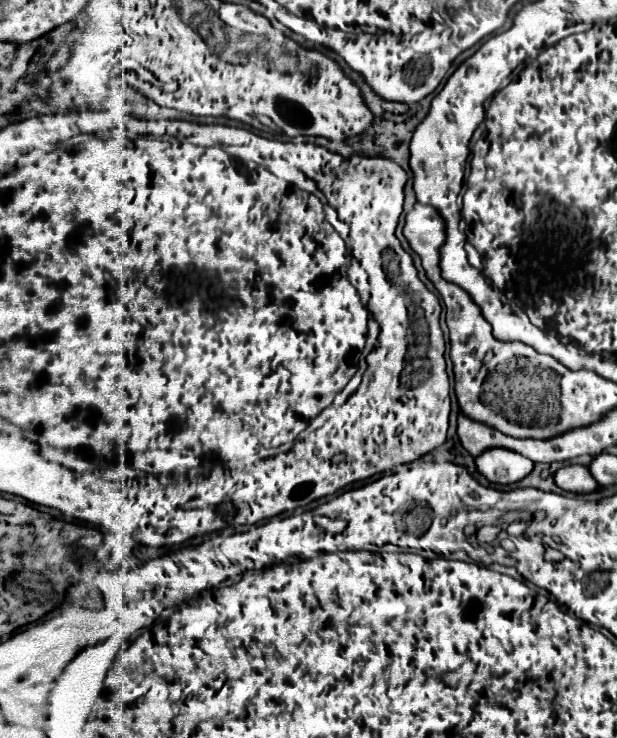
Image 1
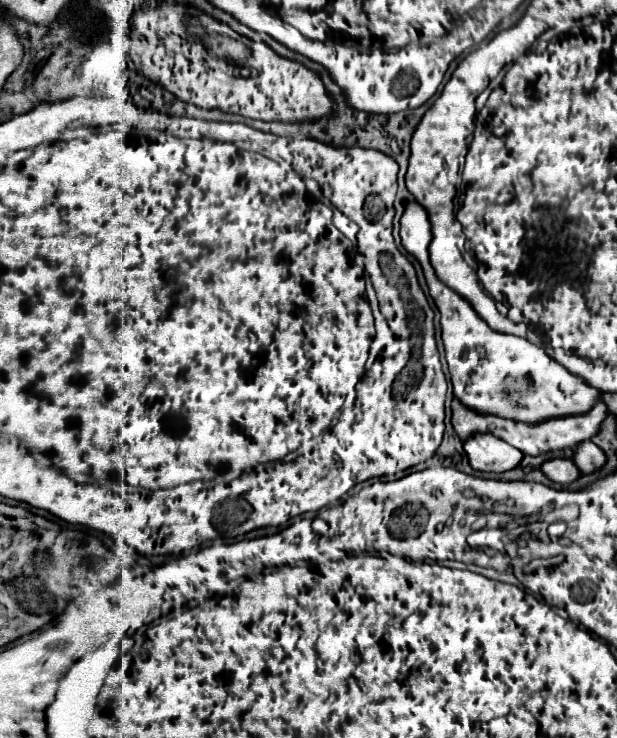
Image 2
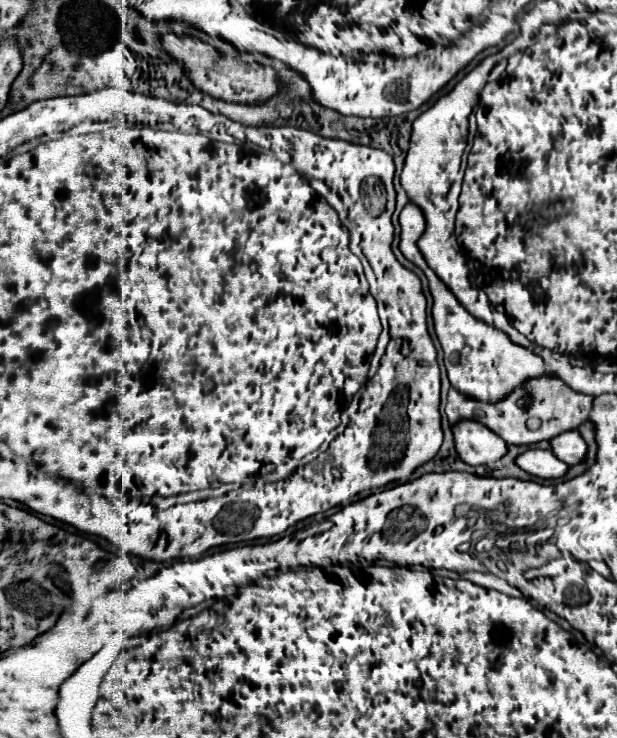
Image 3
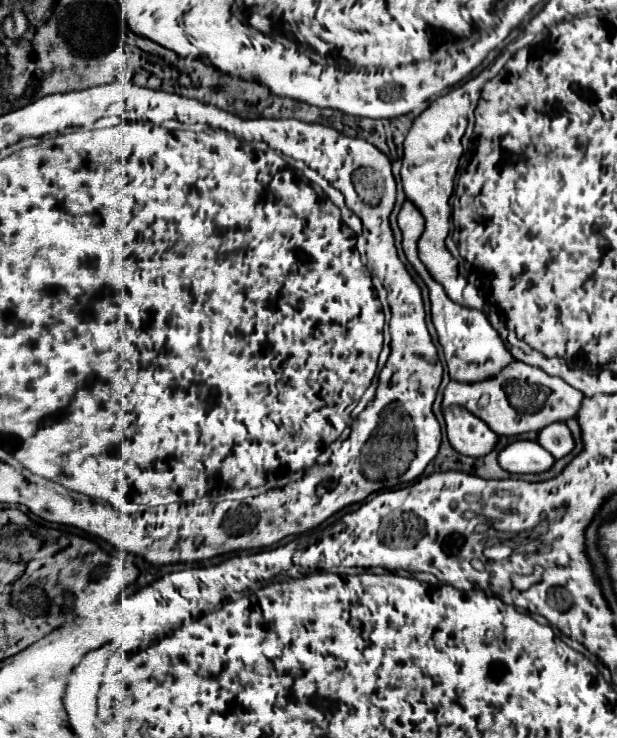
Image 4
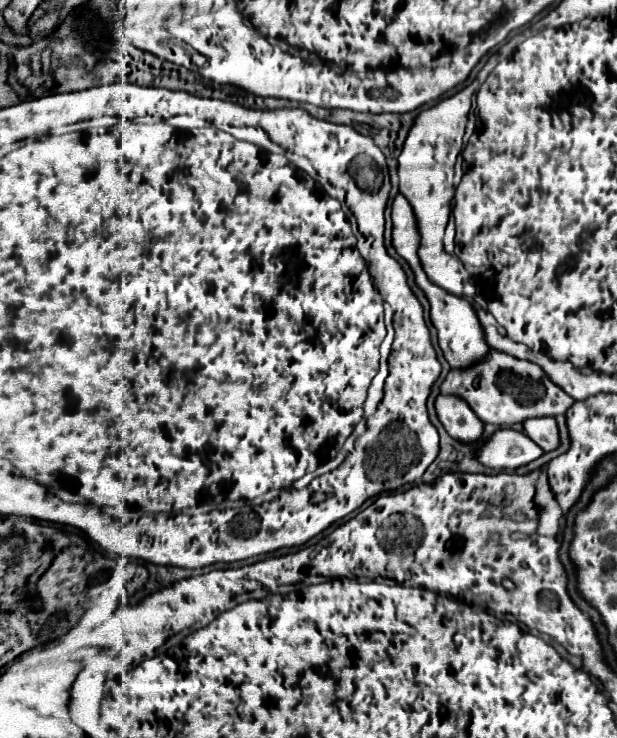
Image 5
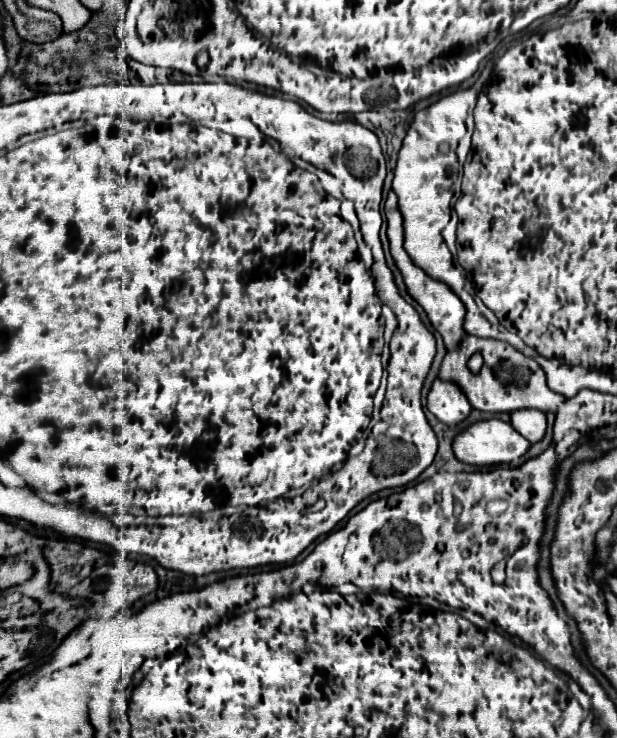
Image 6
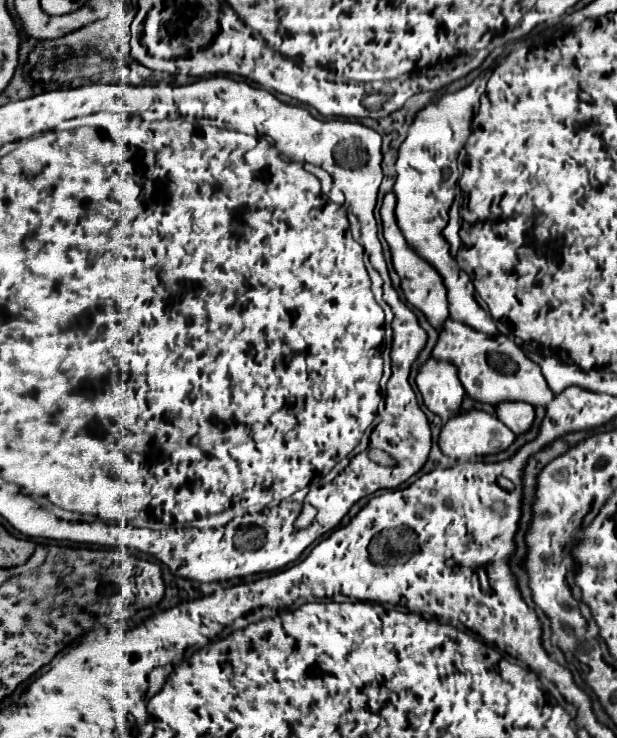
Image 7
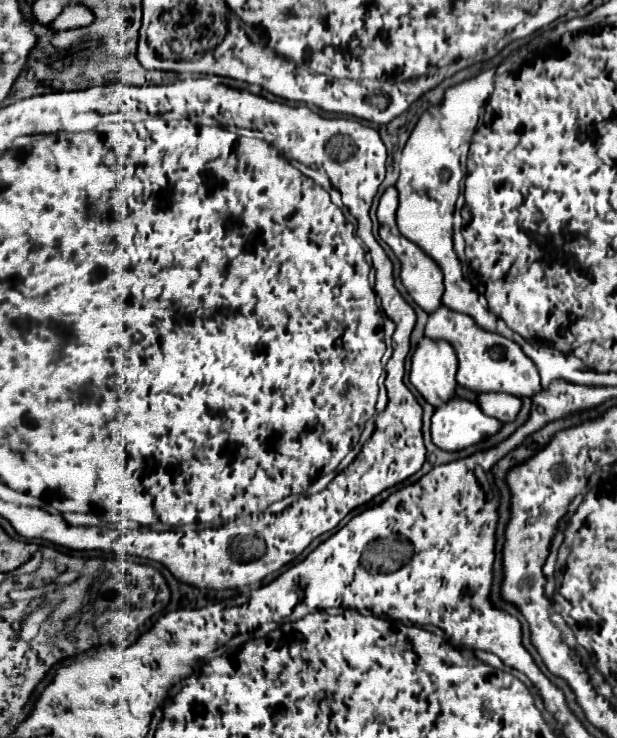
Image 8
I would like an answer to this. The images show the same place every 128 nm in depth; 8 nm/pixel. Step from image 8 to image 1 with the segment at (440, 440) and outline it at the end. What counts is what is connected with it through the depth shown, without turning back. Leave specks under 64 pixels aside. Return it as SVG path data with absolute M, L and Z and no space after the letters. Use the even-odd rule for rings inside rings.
M572 464L572 466L564 466L556 472L554 476L556 484L572 494L592 494L596 492L600 486L594 480L594 476L590 474L588 468L580 466L580 464Z

